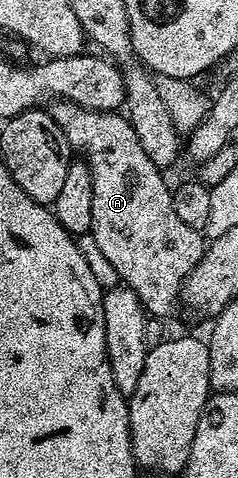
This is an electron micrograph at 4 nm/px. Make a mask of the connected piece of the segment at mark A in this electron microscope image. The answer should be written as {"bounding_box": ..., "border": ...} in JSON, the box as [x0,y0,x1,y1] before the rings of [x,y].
{"bounding_box":[49,100,205,318],"border":[[[56,100],[49,112],[57,127],[61,127],[72,150],[81,155],[91,169],[92,223],[89,236],[95,240],[97,247],[101,247],[101,255],[109,259],[120,282],[139,296],[148,314],[152,318],[169,316],[175,309],[175,301],[177,305],[180,300],[184,279],[201,259],[205,248],[204,234],[181,223],[177,211],[173,211],[172,186],[163,182],[164,174],[153,163],[153,159],[145,155],[141,139],[137,139],[137,131],[133,131],[130,121],[122,112],[102,113],[72,101],[61,100]]]}

